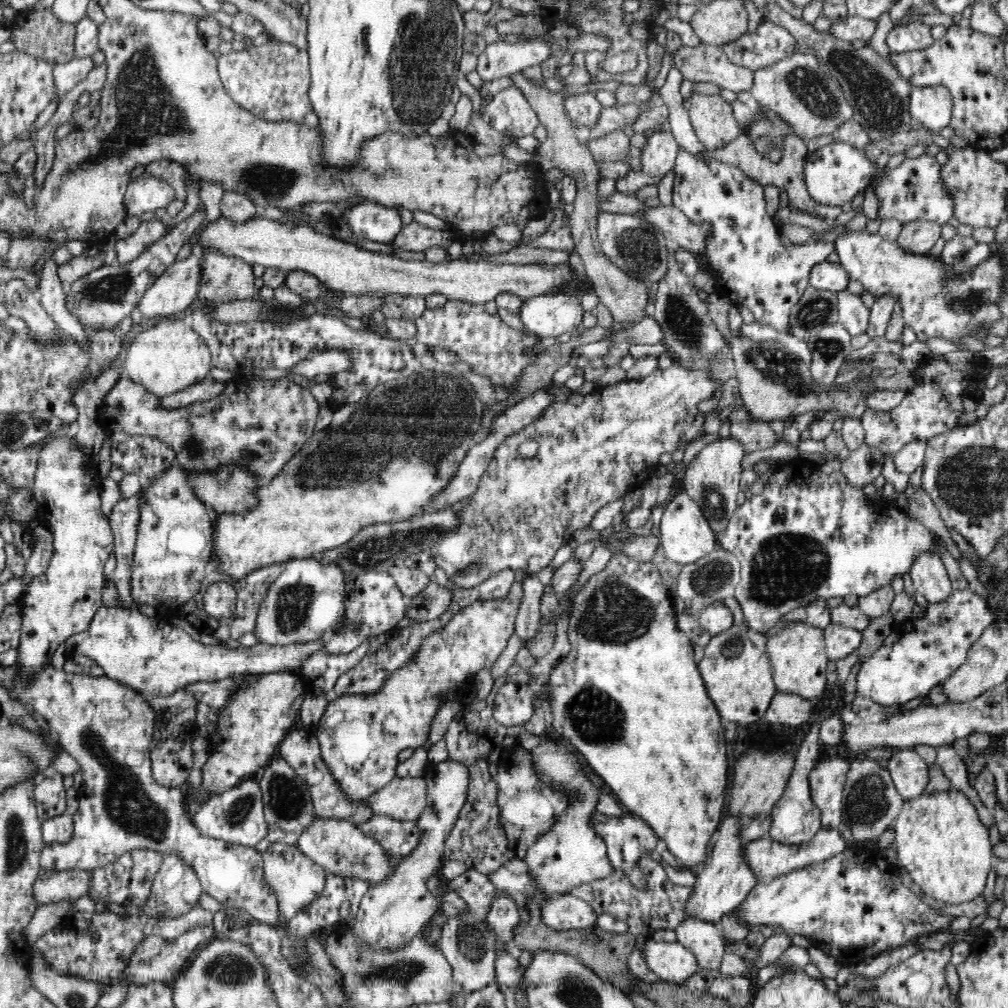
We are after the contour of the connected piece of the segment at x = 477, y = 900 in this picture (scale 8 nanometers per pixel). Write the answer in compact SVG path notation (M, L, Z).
M468 869L452 880L445 880L444 885L462 898L467 909L449 917L449 921L441 926L441 938L438 940L438 945L452 964L454 980L462 986L463 993L467 996L479 989L487 988L487 985L492 985L495 979L494 933L489 930L490 924L486 916L494 898L496 885L492 883L488 875L476 869Z

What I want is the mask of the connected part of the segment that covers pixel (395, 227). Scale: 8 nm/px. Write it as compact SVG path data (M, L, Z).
M373 201L348 209L339 221L348 223L356 238L385 245L390 245L403 228L398 210Z

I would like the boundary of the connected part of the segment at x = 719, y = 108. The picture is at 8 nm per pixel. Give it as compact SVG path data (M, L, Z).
M693 94L690 102L689 121L709 152L724 148L744 133L732 113L732 105L721 95Z

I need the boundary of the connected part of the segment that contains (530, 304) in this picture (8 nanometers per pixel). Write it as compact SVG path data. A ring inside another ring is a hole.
M544 294L524 301L519 316L530 333L543 339L581 329L583 308L577 296Z

